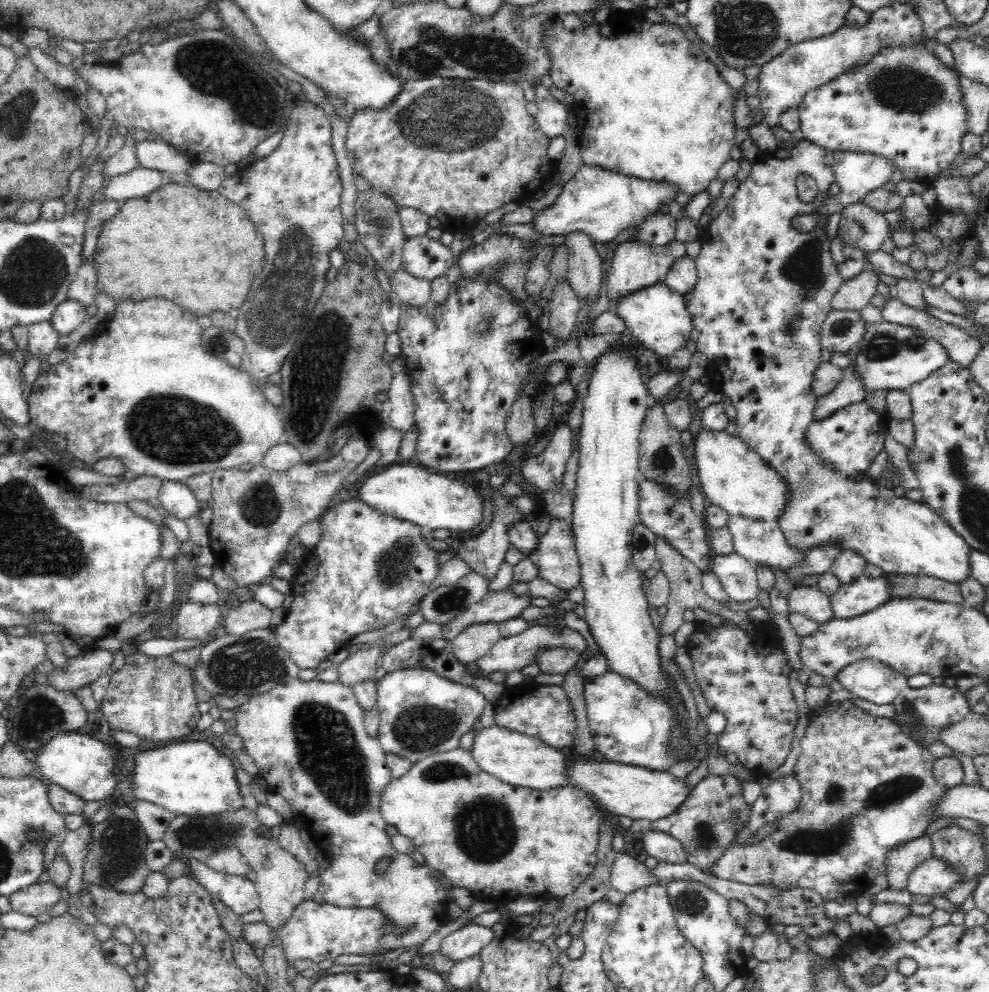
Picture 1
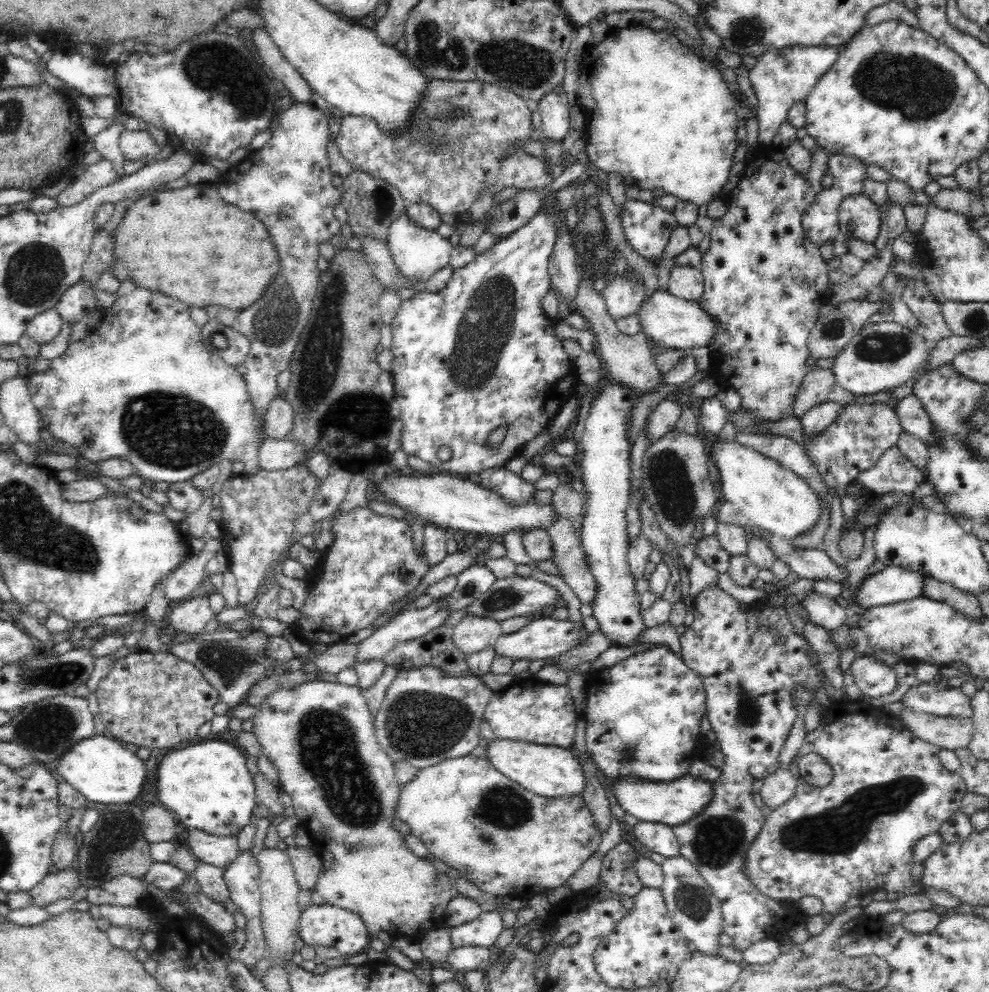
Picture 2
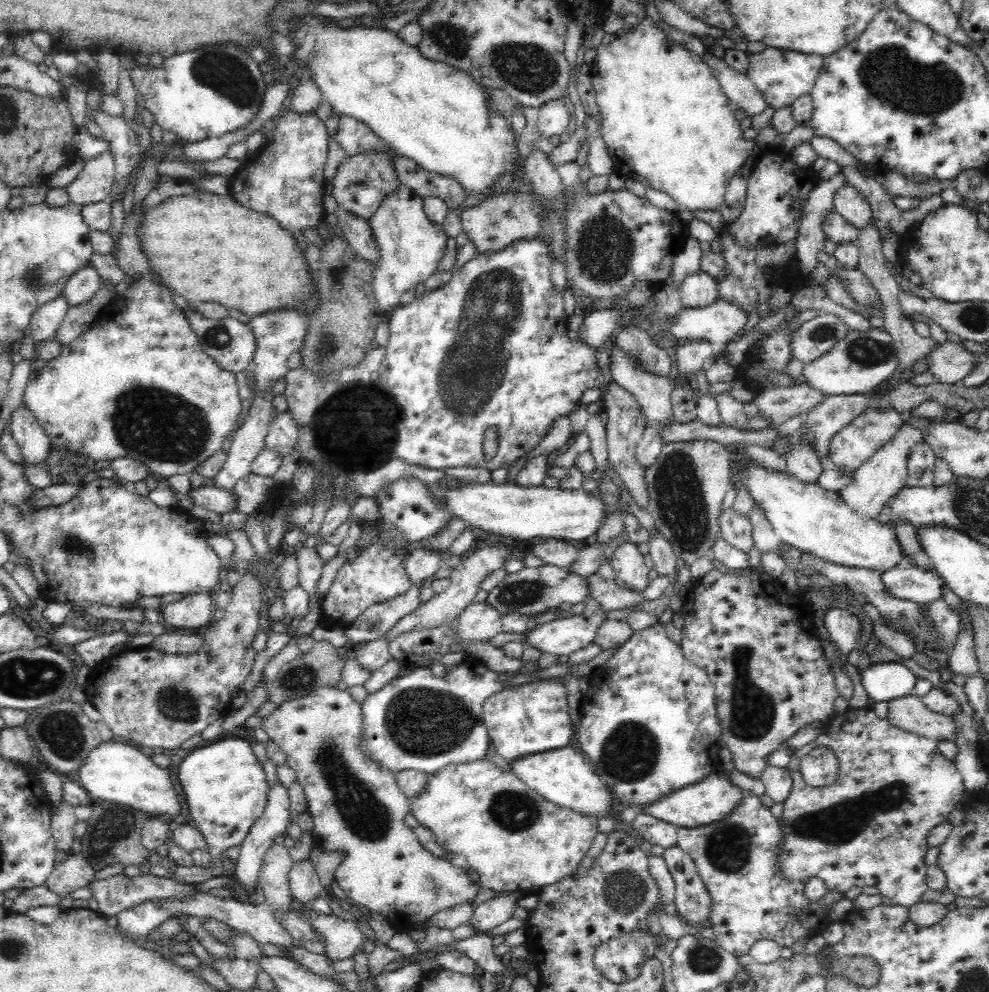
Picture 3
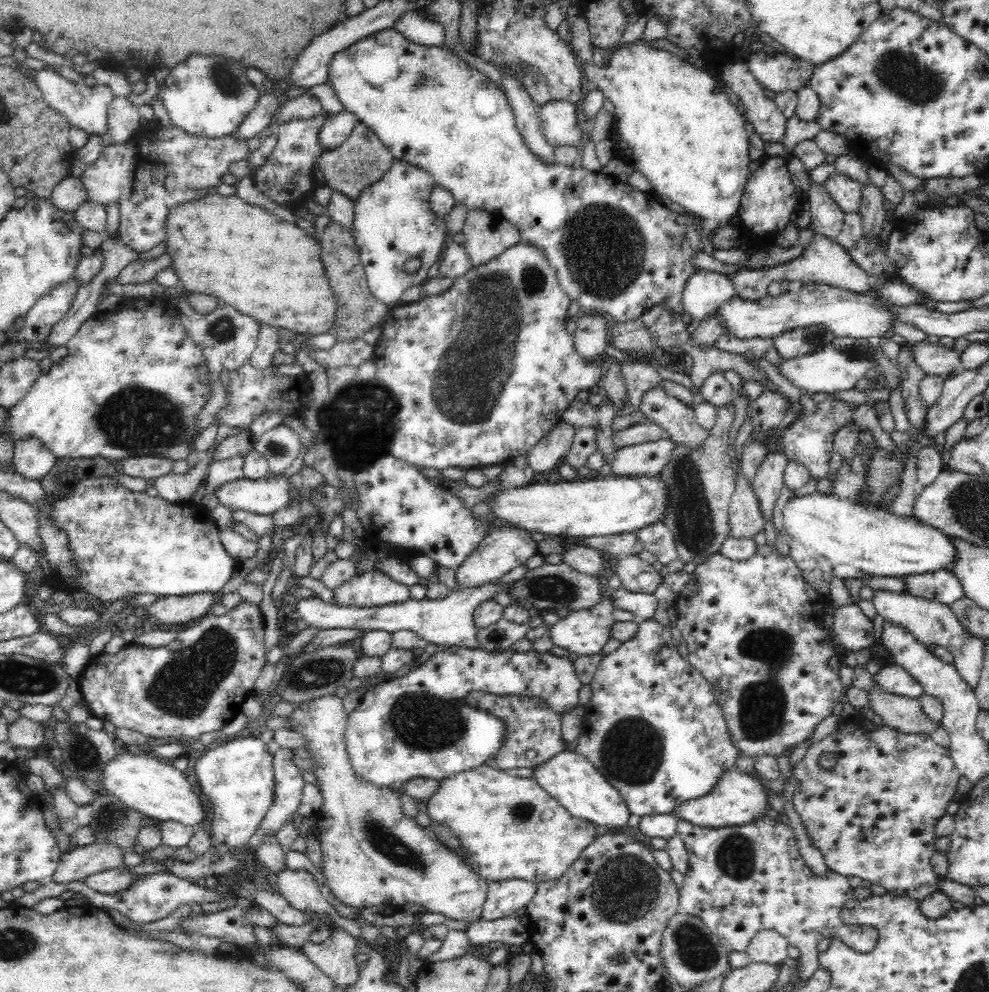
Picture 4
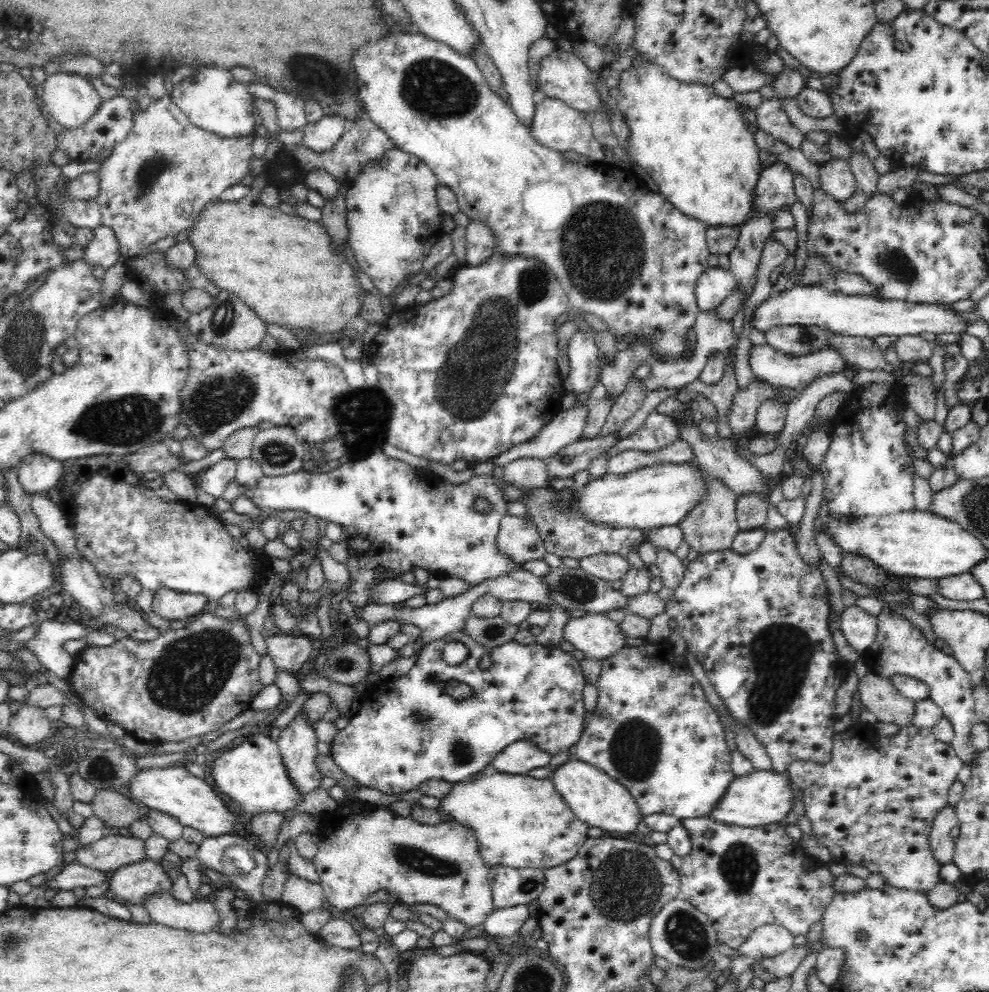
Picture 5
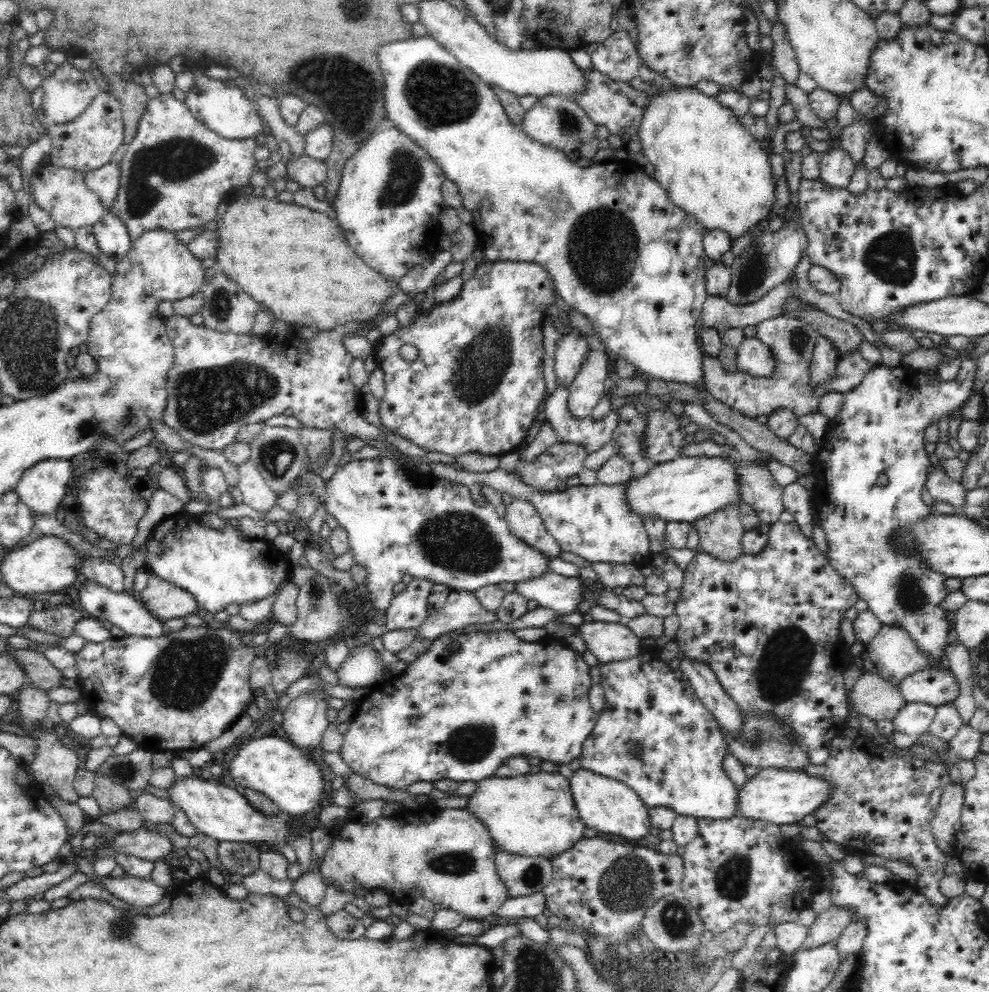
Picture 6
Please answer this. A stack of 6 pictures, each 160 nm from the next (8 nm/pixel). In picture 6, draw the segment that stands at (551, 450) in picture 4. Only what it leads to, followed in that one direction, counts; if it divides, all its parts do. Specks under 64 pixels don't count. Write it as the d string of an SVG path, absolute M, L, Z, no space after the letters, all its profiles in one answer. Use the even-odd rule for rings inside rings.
M590 350L588 362L572 382L568 396L568 411L572 417L582 420L591 416L593 408L604 393L609 353Z

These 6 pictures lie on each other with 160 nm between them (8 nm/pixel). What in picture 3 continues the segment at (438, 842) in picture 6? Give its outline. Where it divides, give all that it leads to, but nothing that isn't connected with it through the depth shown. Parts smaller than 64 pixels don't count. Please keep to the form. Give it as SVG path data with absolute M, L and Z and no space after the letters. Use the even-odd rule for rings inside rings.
M318 686L304 696L286 698L282 700L275 710L262 720L261 728L266 732L268 740L274 741L276 746L280 747L286 753L286 766L294 770L296 779L294 782L298 783L304 790L306 796L306 803L308 804L306 812L312 817L312 829L315 834L315 841L317 846L321 847L327 852L336 852L341 855L343 860L334 870L333 880L346 893L347 900L351 903L358 904L358 906L366 906L372 913L380 914L383 918L388 920L395 933L410 933L412 929L418 925L424 925L432 920L432 916L436 916L438 912L449 908L454 904L462 904L462 902L470 902L474 900L478 886L472 882L469 873L465 867L458 867L448 860L440 860L436 856L427 852L420 842L418 842L415 833L408 829L404 824L404 818L409 814L409 799L401 792L397 779L394 773L389 768L380 766L375 760L372 760L362 748L363 743L363 712L361 711L361 703L356 701L354 697L346 689L337 689L331 686Z

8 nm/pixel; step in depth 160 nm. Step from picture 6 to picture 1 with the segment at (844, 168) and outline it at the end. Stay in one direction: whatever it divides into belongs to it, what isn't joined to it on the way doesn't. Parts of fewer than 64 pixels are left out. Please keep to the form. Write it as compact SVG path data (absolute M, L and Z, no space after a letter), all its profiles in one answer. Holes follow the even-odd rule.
M858 202L841 209L836 235L844 245L858 248L869 255L880 250L882 242L890 234L889 228L884 213Z

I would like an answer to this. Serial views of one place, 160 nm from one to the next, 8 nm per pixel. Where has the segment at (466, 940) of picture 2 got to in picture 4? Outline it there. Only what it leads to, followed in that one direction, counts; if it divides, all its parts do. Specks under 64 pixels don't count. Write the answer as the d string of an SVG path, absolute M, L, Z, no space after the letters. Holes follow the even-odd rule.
M526 880L488 883L480 920L494 922L522 913L536 892L536 884Z

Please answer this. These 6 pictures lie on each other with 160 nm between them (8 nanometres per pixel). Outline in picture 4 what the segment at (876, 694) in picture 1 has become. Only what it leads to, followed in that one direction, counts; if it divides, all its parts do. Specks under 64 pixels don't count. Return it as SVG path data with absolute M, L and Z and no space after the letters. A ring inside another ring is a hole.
M884 662L874 674L874 686L888 694L916 698L922 696L922 685L905 669L893 662Z

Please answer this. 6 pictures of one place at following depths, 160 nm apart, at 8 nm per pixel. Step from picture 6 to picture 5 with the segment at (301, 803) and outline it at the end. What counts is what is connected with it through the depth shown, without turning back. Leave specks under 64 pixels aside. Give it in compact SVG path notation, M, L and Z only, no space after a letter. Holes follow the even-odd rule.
M262 733L250 734L246 740L237 746L228 750L221 750L217 754L211 755L211 757L213 757L213 762L209 764L209 767L212 770L210 777L212 778L213 786L216 786L218 791L224 794L232 804L236 804L240 817L244 816L244 818L250 819L250 823L256 816L266 814L266 812L284 814L294 809L294 806L297 806L302 801L303 796L298 790L295 790L286 773L286 767L282 763L282 755L278 750L277 742L272 741L269 736L265 736Z

